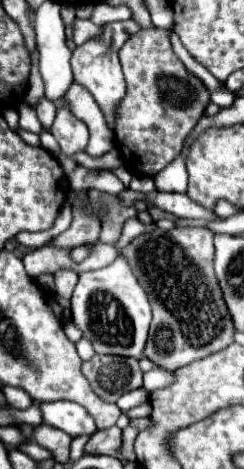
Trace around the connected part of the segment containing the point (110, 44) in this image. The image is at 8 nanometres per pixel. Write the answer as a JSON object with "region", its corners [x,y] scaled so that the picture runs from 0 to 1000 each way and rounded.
{"region":[[[525,41],[516,49],[434,49],[418,53],[418,70],[385,83],[361,83],[344,96],[311,100],[295,113],[295,151],[303,151],[303,173],[344,181],[385,211],[402,215],[402,224],[418,228],[434,258],[451,262],[451,271],[467,267],[467,237],[516,194],[508,186],[508,160],[492,147],[492,130],[484,130],[484,109],[492,100],[516,92],[516,83],[549,70],[574,66],[574,53],[541,41]]]}

